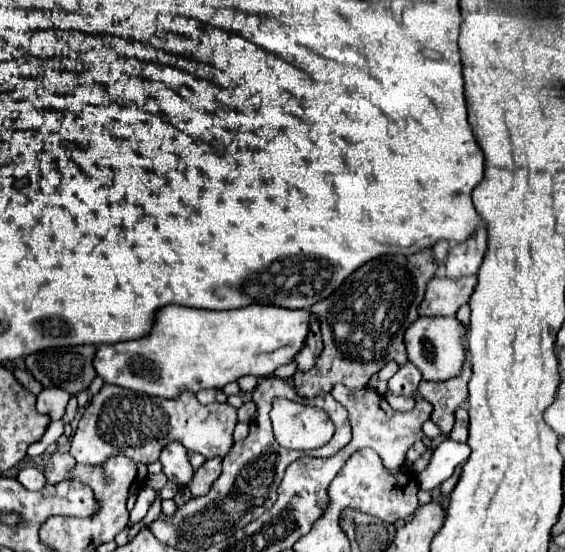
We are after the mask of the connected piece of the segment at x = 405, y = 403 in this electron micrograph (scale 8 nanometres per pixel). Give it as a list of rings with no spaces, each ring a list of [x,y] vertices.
[[[388,395],[386,401],[388,401],[390,407],[396,409],[396,411],[410,411],[410,409],[414,409],[414,405],[416,405],[414,399],[396,399],[396,395]]]

